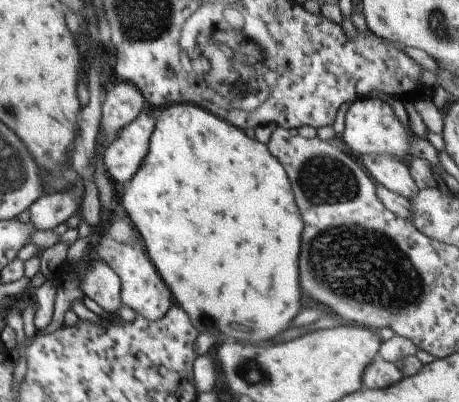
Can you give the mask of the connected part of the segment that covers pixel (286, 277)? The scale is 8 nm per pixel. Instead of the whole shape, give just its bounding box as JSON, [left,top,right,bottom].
[122,104,304,347]

